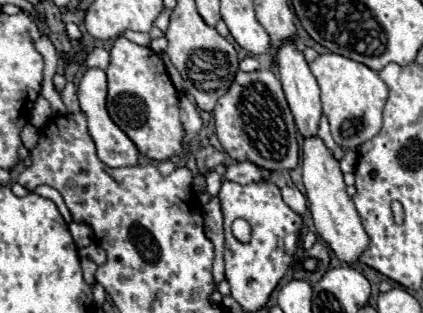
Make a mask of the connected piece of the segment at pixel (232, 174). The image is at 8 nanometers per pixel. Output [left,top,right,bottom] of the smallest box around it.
[222,162,270,186]

